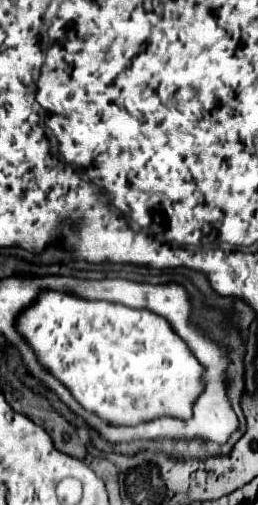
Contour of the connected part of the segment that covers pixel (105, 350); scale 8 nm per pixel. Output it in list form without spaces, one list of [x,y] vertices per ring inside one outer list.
[[[43,290],[33,306],[17,320],[17,330],[33,346],[39,362],[61,380],[85,410],[115,426],[137,426],[165,416],[191,418],[193,402],[203,390],[203,368],[165,318],[149,310],[131,310],[121,304],[89,302],[69,294]]]

